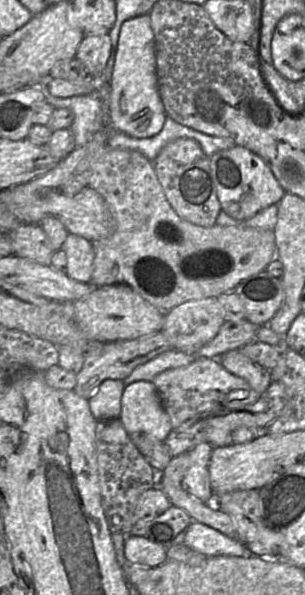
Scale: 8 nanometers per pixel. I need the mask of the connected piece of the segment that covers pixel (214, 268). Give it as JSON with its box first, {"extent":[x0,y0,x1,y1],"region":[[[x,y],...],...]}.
{"extent":[84,142,277,312],"region":[[[107,142],[104,152],[92,163],[84,174],[88,175],[88,187],[93,188],[103,196],[116,220],[116,229],[109,237],[92,242],[95,250],[95,258],[90,283],[95,287],[99,288],[115,284],[125,284],[160,311],[168,312],[188,301],[204,298],[217,298],[221,294],[232,291],[242,280],[263,271],[277,255],[276,237],[272,230],[255,227],[220,226],[216,224],[206,228],[181,219],[173,210],[165,196],[164,190],[156,175],[153,162],[138,151],[111,148],[108,147]]]}

